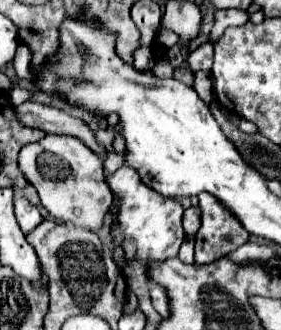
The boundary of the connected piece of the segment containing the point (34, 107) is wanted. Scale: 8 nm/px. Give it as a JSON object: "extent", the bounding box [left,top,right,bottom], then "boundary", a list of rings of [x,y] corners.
{"extent":[17,101,107,157],"boundary":[[[27,101],[17,107],[17,117],[27,127],[43,129],[45,133],[57,133],[57,135],[71,135],[81,139],[91,151],[95,151],[99,157],[107,155],[107,149],[95,139],[95,133],[87,127],[85,121],[79,117],[71,117],[63,109],[43,105],[37,101]]]}

